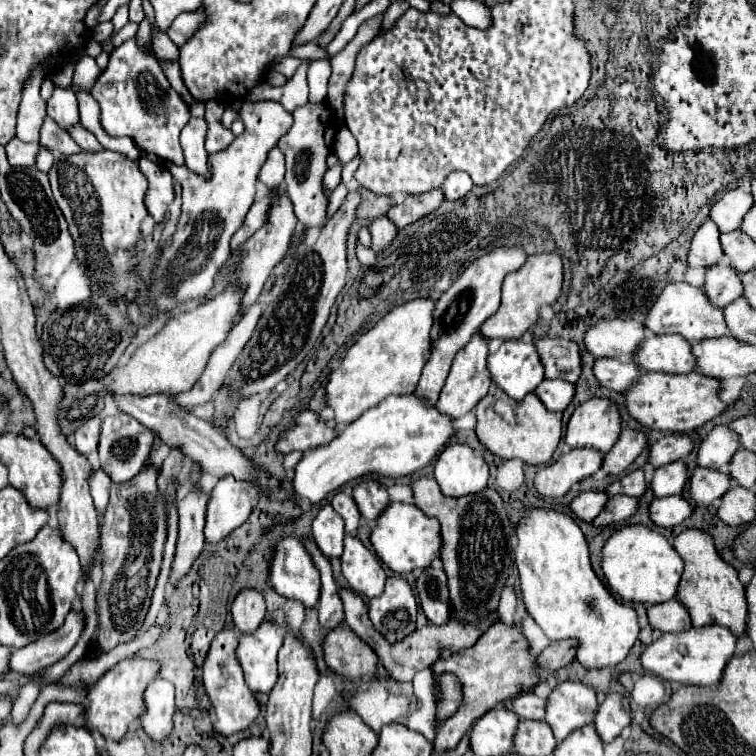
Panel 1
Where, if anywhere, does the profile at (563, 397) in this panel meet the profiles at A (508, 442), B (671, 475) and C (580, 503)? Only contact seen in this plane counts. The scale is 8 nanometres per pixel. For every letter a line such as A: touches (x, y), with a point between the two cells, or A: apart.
A: touches (545, 405)
B: apart
C: apart

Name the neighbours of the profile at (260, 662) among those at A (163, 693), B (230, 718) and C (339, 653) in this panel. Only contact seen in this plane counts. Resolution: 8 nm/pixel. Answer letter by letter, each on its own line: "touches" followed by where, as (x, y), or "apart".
A: apart
B: touches (241, 666)
C: apart

